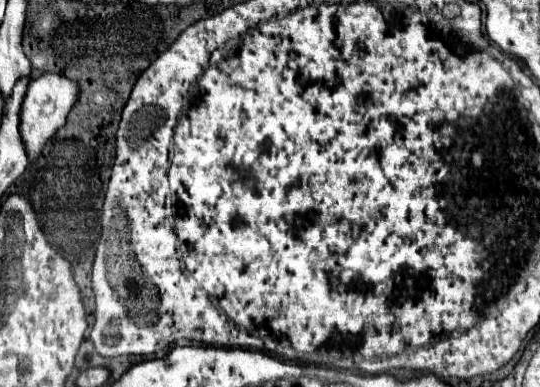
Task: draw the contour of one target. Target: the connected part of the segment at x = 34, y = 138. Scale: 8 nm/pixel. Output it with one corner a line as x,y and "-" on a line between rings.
45,73
37,79
31,79
31,87
27,89
27,95
23,101
23,117
21,117
21,125
19,125
23,141
27,143
29,161
33,161
41,153
43,145
49,139
53,139
57,129
65,125
65,117
71,111
77,95
79,95
79,87
75,83
71,83
71,79
67,79
67,77

